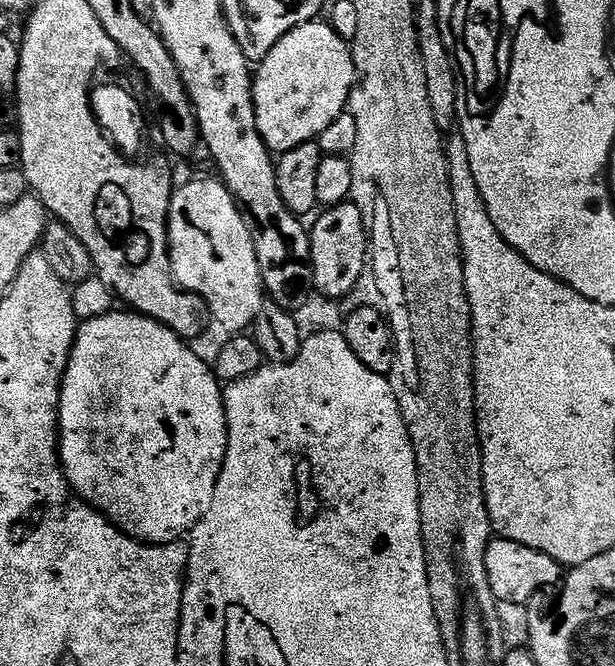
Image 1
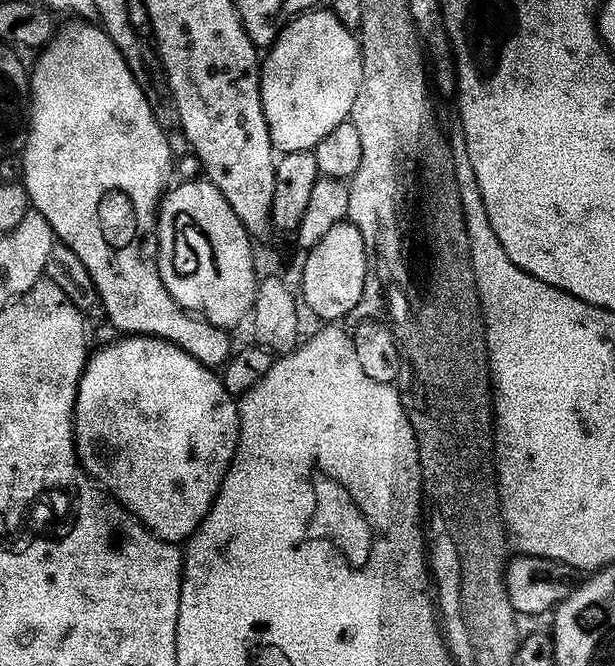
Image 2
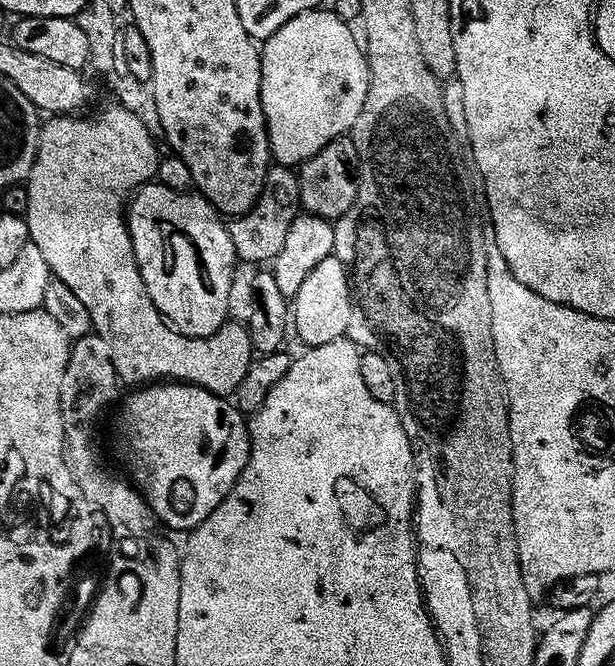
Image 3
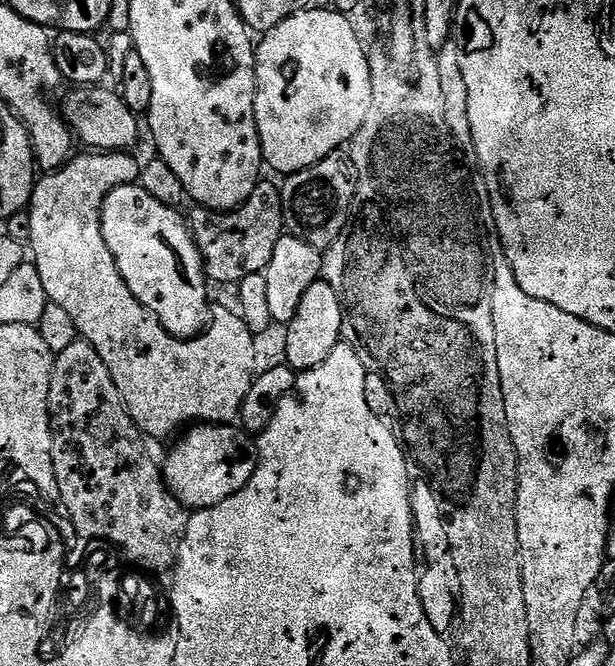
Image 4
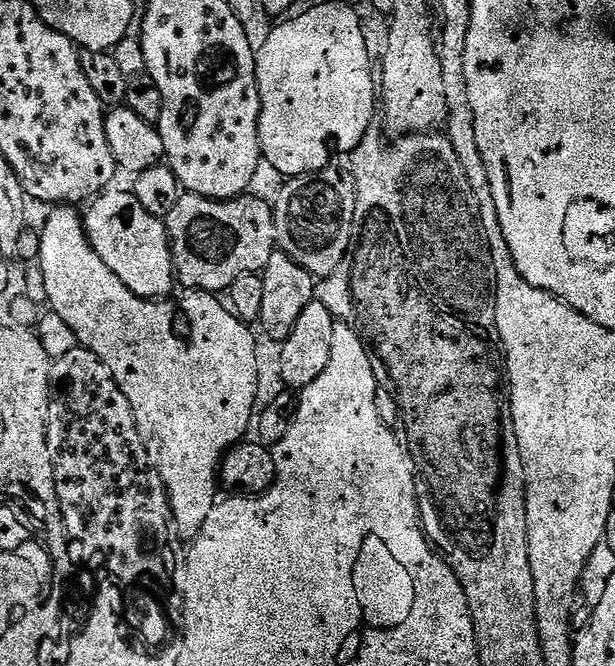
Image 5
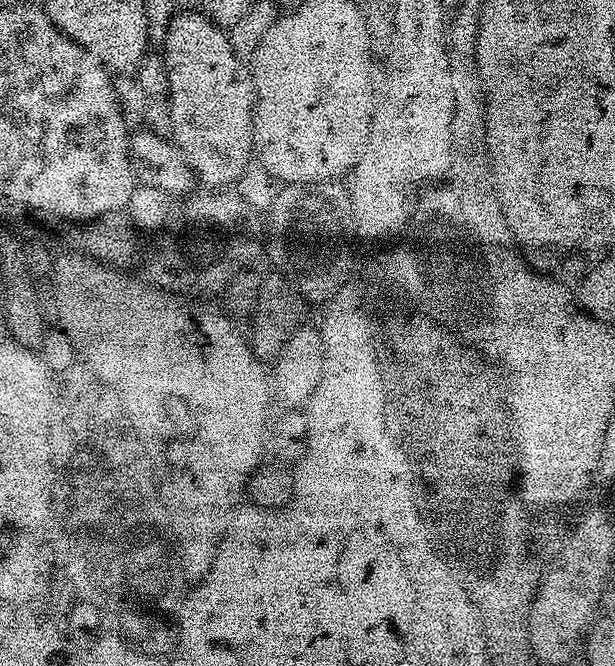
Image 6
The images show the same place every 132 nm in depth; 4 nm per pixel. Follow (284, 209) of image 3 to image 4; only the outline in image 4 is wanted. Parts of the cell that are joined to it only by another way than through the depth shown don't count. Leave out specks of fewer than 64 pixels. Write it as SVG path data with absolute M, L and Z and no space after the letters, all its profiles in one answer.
M261 182L256 185L256 189L252 191L250 194L250 198L246 203L240 205L238 208L234 208L231 210L213 210L211 208L205 208L203 206L193 207L193 212L191 216L190 212L190 227L192 229L192 236L196 240L197 246L200 248L200 252L204 256L204 270L209 279L209 281L215 282L216 280L220 284L232 284L232 286L239 285L239 282L242 278L246 278L250 274L254 274L255 272L263 272L265 268L267 268L268 263L270 262L270 258L274 258L274 246L278 246L278 242L280 241L281 236L285 235L286 225L284 222L284 203L282 202L282 198L280 197L281 189L279 187L267 184L267 182Z

